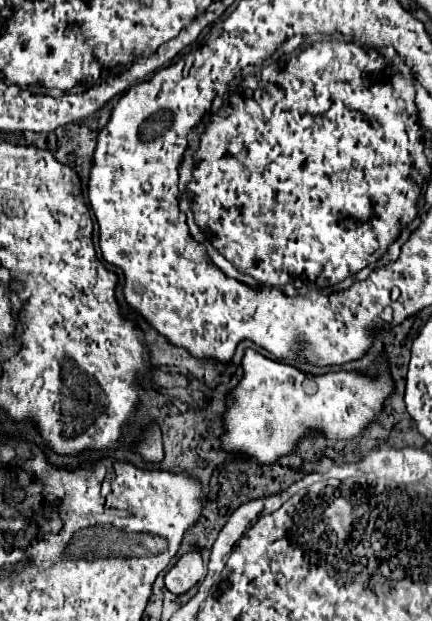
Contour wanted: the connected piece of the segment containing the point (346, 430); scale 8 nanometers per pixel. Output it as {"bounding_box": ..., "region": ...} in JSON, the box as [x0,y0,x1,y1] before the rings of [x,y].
{"bounding_box":[221,348,393,464],"region":[[[249,348],[243,356],[243,380],[229,394],[225,414],[225,436],[221,444],[229,452],[243,452],[255,458],[259,464],[271,464],[281,456],[295,452],[295,442],[311,430],[323,432],[327,438],[357,438],[369,422],[373,422],[383,408],[385,398],[393,392],[393,380],[389,374],[387,360],[377,364],[379,376],[369,378],[357,372],[329,372],[325,376],[303,374],[301,370],[265,358],[263,354]]]}

